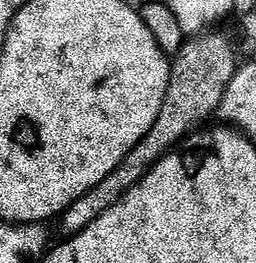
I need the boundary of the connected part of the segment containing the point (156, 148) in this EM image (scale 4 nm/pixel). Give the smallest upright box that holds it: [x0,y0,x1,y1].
[58,32,238,239]

